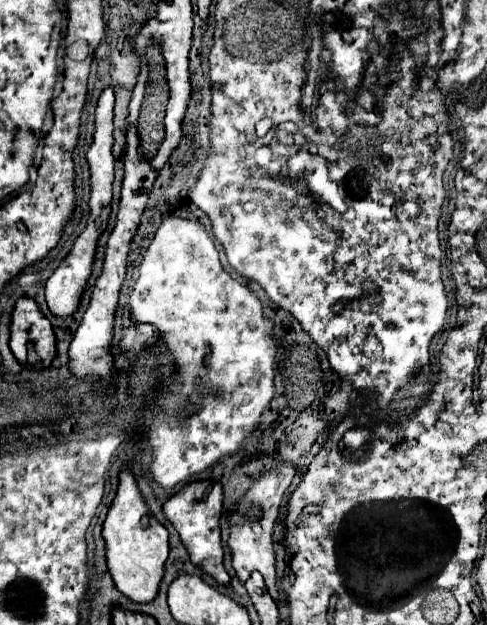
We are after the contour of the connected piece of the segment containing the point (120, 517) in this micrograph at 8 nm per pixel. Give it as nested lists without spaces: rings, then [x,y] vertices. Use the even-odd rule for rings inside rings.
[[[128,465],[122,467],[118,479],[118,493],[102,527],[102,537],[106,541],[108,571],[116,587],[126,597],[136,603],[150,603],[158,593],[158,585],[164,575],[164,563],[168,559],[168,531],[150,513]]]

